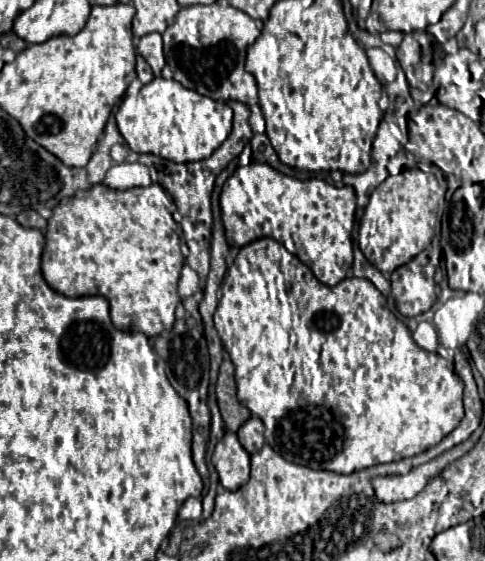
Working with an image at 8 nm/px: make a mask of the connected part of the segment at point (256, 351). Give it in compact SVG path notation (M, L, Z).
M270 237L258 239L238 251L232 267L228 269L226 281L222 285L222 299L214 313L214 325L224 343L224 349L228 351L232 363L236 367L238 399L242 403L246 403L246 407L250 409L250 413L254 417L262 419L262 423L266 427L266 431L264 431L266 443L276 453L280 453L284 459L288 459L296 465L348 475L352 471L360 471L360 469L374 467L380 463L400 461L406 457L420 455L426 449L440 443L448 433L452 433L458 427L460 419L464 417L464 407L462 407L464 383L462 383L462 379L448 367L446 359L442 359L438 353L428 353L414 343L408 327L402 321L398 321L390 309L386 309L386 297L368 279L350 277L350 279L340 281L334 287L322 285L314 277L314 273L304 263L300 263L300 259L296 259L292 253L286 251L286 247L282 243L278 243Z

